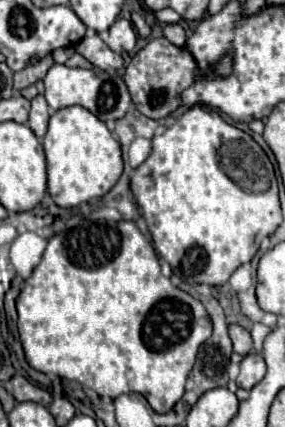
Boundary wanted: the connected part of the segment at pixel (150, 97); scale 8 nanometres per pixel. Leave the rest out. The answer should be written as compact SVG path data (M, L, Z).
M164 36L150 40L126 66L124 82L136 108L148 118L166 118L180 106L180 92L194 80L194 60L186 48L178 48Z

